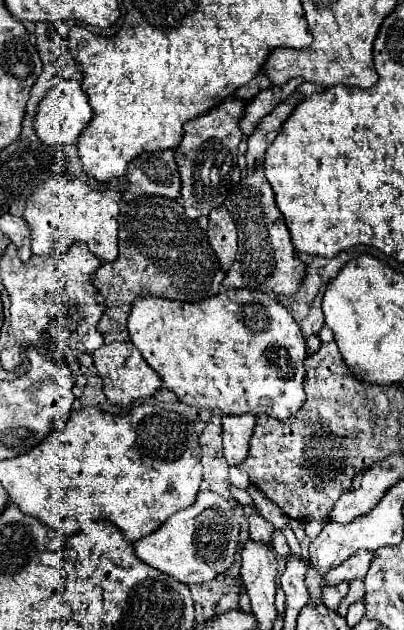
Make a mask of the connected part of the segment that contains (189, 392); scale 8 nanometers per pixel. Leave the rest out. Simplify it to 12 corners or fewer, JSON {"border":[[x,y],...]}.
{"border":[[275,296],[137,298],[163,388],[289,420],[307,346]]}

